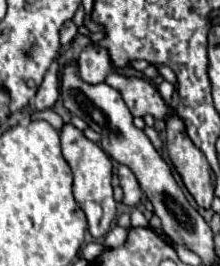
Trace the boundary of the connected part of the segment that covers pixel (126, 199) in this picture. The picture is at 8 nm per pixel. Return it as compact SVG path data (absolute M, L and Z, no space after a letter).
M119 165L117 175L119 175L121 189L123 189L123 203L125 203L125 205L131 205L131 207L137 205L137 203L141 201L143 191L141 191L141 187L139 187L139 183L137 183L133 171L131 171L129 167L125 167L125 165Z

